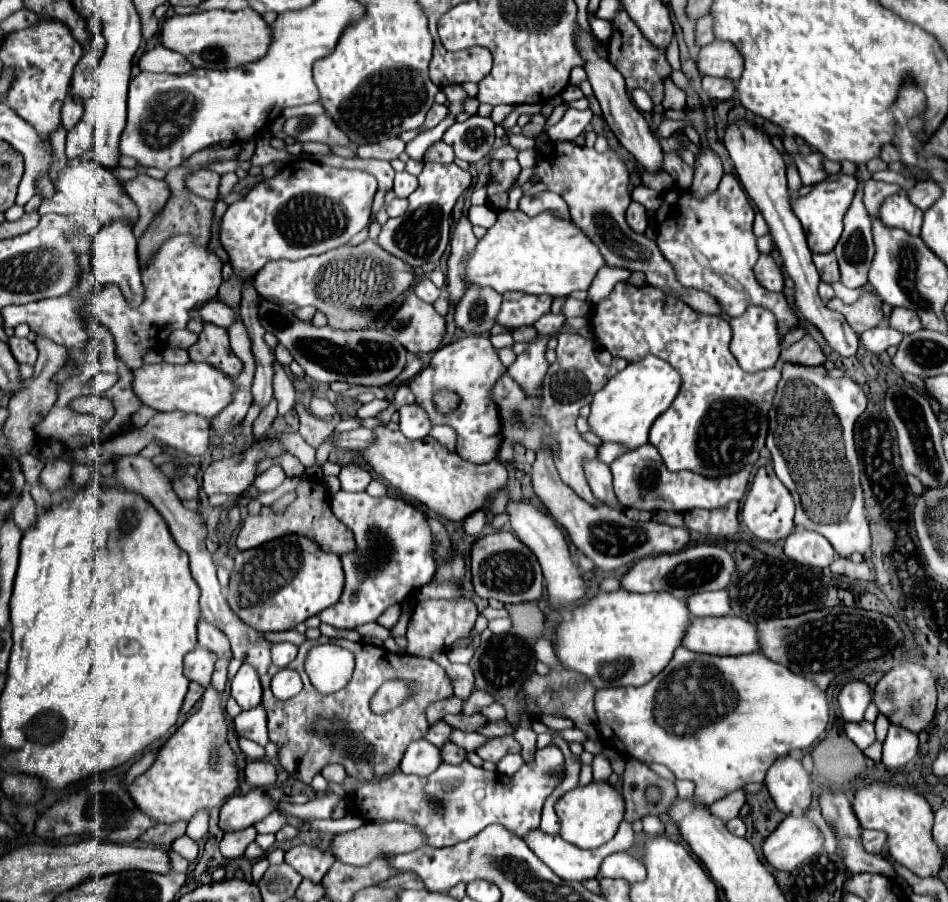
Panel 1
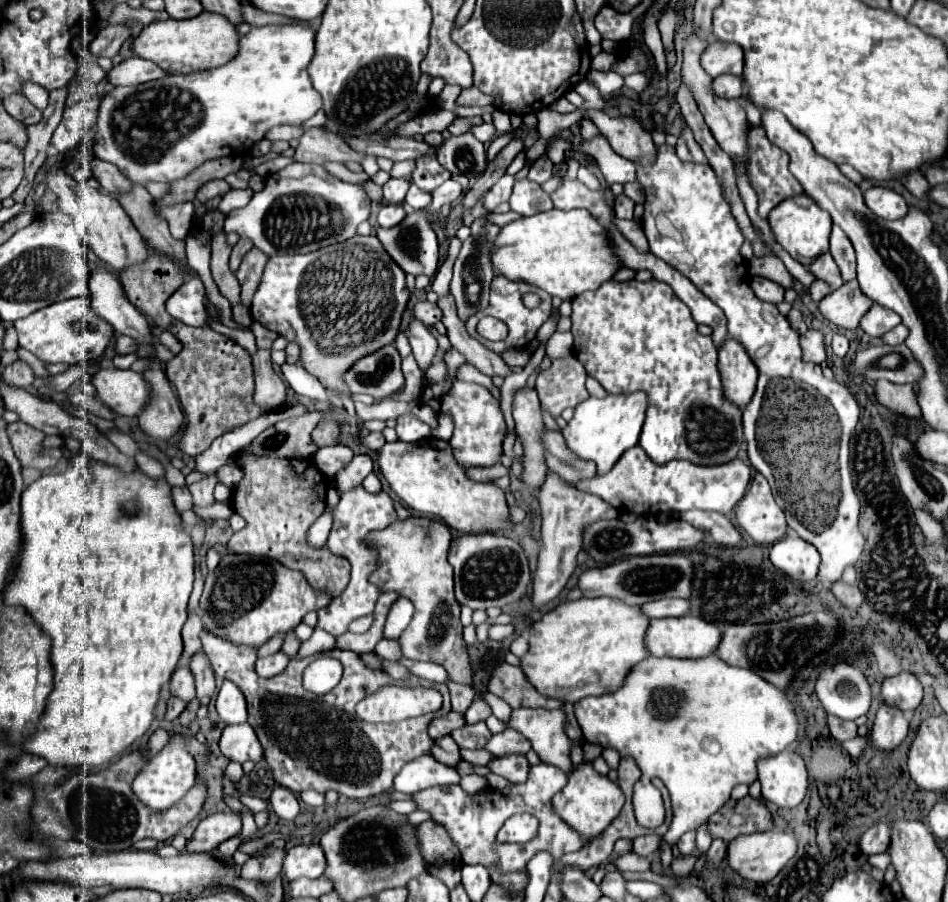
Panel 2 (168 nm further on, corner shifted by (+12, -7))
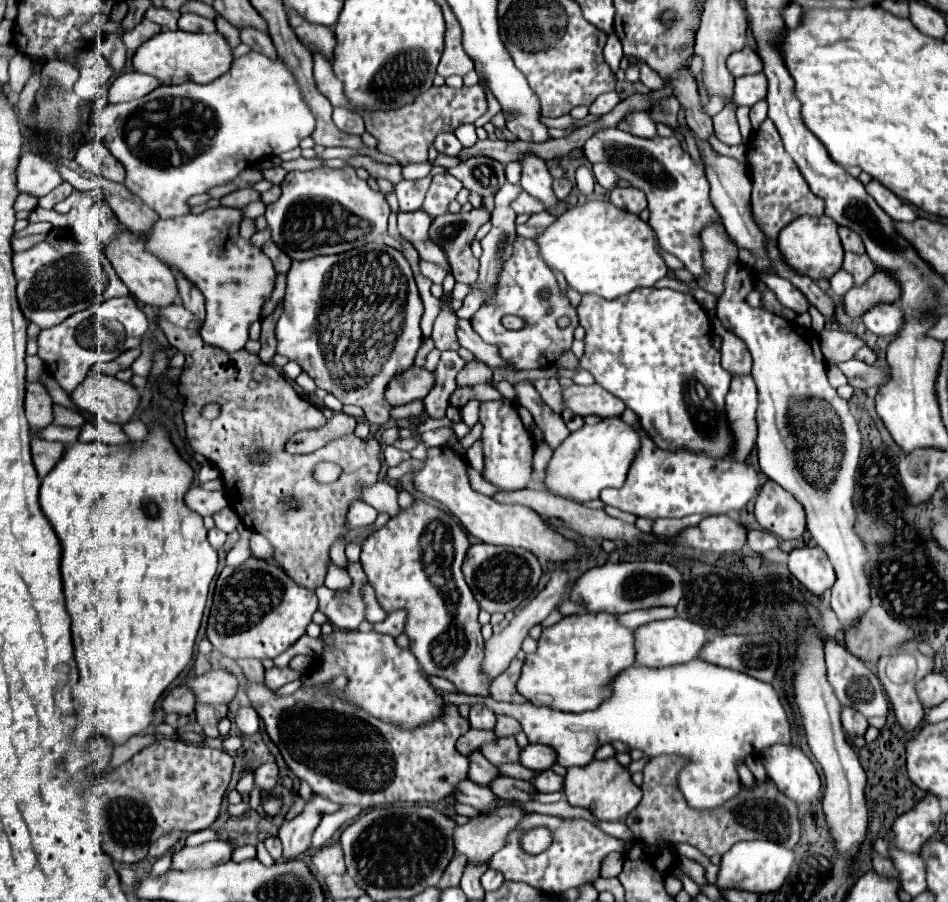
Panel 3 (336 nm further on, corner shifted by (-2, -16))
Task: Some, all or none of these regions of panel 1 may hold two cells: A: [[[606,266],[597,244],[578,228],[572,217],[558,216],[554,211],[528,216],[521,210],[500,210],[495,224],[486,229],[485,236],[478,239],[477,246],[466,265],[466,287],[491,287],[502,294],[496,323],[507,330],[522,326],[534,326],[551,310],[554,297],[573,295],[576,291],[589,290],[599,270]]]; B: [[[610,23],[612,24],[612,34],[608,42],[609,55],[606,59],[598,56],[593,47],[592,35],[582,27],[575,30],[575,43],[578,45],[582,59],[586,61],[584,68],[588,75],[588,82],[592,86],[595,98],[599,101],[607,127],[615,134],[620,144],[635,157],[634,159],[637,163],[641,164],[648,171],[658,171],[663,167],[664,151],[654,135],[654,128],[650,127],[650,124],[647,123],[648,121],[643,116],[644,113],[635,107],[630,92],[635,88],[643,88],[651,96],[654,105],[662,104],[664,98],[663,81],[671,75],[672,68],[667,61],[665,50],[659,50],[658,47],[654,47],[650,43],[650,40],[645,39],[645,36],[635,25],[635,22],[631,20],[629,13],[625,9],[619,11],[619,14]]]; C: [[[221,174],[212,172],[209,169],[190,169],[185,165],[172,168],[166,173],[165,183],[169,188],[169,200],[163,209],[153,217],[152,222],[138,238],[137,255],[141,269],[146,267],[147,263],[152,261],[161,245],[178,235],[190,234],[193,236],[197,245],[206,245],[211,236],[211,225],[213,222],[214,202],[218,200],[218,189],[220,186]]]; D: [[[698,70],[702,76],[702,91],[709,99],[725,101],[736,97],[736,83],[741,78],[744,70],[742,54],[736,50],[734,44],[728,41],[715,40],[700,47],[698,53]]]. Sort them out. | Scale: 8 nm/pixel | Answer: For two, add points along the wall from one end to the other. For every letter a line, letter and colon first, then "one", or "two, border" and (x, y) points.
A: two, border (503, 295), (507, 290), (519, 290), (534, 294), (549, 294), (553, 297)
B: two, border (606, 59), (622, 76), (626, 90), (629, 93)
C: two, border (193, 171), (185, 178), (185, 185), (196, 195), (205, 197), (213, 203)
D: two, border (702, 76), (713, 75), (729, 78), (735, 83)

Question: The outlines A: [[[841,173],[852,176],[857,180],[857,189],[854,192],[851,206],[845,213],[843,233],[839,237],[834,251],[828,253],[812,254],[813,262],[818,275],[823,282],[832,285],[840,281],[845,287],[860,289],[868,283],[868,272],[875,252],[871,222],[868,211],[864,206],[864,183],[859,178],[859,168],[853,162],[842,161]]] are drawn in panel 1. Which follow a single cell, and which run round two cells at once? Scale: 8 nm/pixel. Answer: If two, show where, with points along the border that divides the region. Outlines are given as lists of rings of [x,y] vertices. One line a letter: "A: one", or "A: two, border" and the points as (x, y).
A: two, border (834, 251), (833, 254), (837, 260), (840, 272), (840, 280)

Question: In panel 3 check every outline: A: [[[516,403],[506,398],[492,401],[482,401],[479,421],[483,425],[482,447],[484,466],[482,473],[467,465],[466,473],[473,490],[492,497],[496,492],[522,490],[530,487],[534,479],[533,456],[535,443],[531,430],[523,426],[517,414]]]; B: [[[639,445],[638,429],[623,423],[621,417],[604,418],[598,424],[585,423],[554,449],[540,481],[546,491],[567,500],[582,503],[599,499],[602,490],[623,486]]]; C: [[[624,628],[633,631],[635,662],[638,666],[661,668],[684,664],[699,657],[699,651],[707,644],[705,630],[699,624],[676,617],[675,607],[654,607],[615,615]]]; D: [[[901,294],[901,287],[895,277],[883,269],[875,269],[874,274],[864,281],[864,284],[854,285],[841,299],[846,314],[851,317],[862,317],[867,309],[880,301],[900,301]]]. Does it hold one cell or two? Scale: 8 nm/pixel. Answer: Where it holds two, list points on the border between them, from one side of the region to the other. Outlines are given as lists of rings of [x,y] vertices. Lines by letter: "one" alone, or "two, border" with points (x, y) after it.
A: two, border (482, 473), (482, 476), (499, 491)
B: one
C: two, border (675, 617), (654, 619), (632, 630)
D: one

